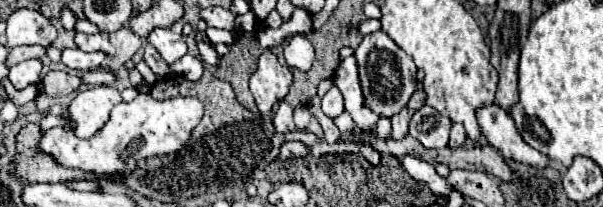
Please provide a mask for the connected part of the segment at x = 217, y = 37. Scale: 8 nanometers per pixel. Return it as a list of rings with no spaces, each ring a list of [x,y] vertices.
[[[208,27],[206,29],[206,35],[208,36],[208,39],[212,45],[216,45],[218,43],[229,44],[234,41],[236,31],[235,30],[228,31]]]

